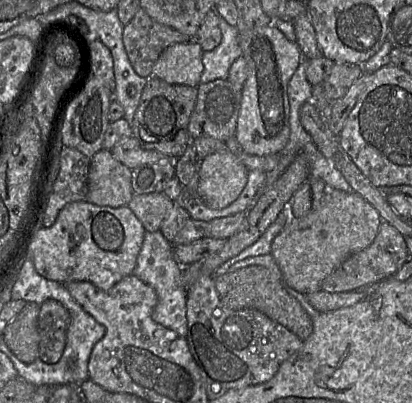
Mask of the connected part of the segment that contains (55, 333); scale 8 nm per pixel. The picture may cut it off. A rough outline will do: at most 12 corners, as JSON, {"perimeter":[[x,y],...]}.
{"perimeter":[[49,299],[38,315],[39,358],[62,357],[68,310]]}

